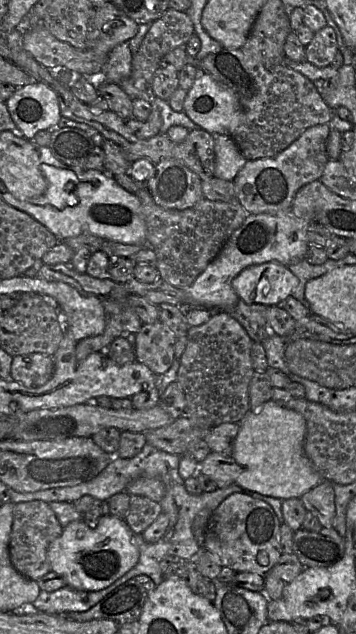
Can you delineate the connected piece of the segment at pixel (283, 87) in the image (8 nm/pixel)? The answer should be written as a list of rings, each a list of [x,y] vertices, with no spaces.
[[[242,49],[212,53],[195,61],[200,72],[209,74],[218,83],[233,90],[240,103],[240,122],[231,132],[247,160],[270,158],[292,144],[302,133],[315,125],[328,124],[335,115],[316,86],[301,73],[286,66],[264,66],[247,58]]]

